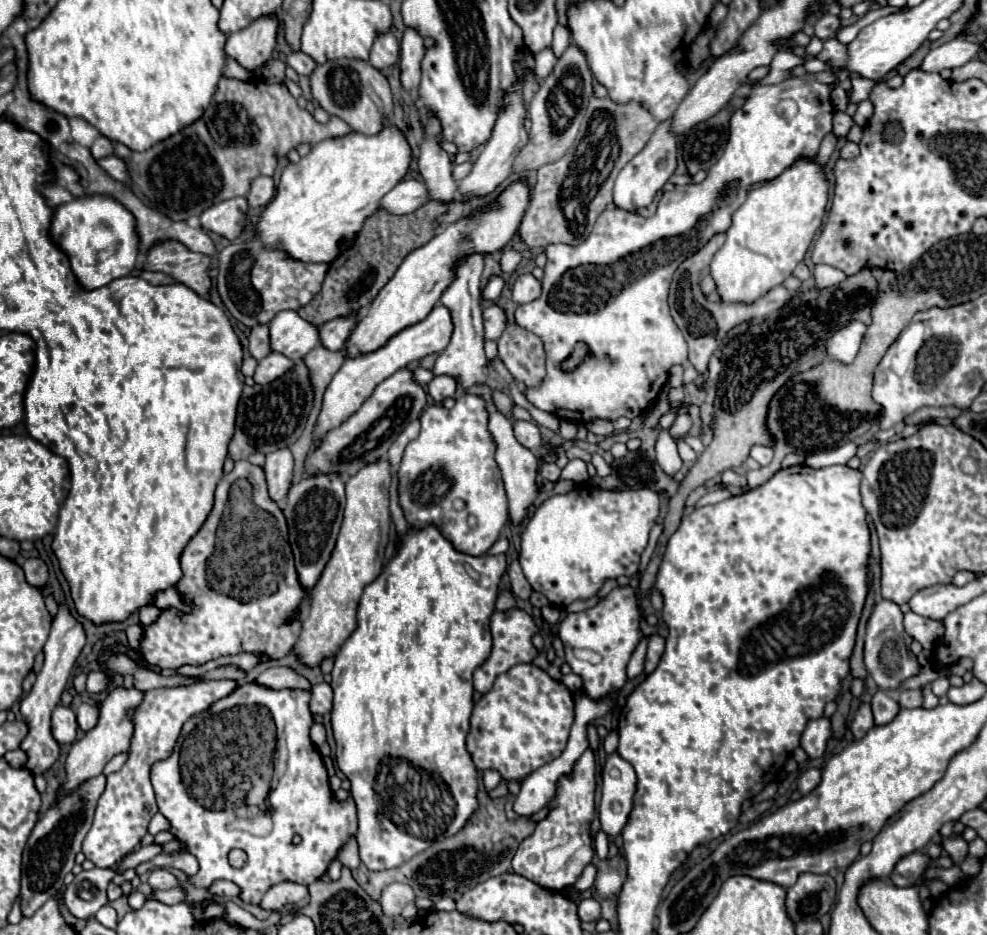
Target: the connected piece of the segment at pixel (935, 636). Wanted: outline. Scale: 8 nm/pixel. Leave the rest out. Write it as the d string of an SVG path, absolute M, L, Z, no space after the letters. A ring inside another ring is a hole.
M915 612L905 614L905 630L909 636L913 636L925 650L933 650L941 642L943 624L939 620L923 618Z

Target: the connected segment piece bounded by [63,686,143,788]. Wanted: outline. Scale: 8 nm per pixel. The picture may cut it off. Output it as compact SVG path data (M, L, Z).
M117 686L113 688L107 698L99 706L99 720L93 730L89 730L81 740L77 740L67 756L67 778L63 788L73 788L73 784L81 784L81 780L93 778L103 772L105 764L119 752L125 752L131 744L135 732L135 710L143 702L143 692L137 688Z

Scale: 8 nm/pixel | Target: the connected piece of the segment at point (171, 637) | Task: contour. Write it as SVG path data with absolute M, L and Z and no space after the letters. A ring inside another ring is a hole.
M239 460L235 468L221 478L213 512L203 524L203 530L199 530L183 550L181 568L183 578L177 588L183 598L193 600L195 610L193 614L181 614L175 608L167 608L155 624L143 628L141 652L149 664L177 670L185 664L203 666L225 654L261 652L271 658L283 658L293 650L301 622L295 618L295 626L289 624L305 598L305 590L297 580L293 552L287 542L285 516L267 496L261 466ZM251 486L263 492L257 504L259 508L251 502Z

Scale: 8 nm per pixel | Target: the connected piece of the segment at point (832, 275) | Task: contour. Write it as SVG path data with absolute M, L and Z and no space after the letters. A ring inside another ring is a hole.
M815 266L813 270L813 276L815 276L815 282L817 282L817 288L819 290L825 290L825 288L831 288L839 282L845 280L845 274L839 270L839 268L833 268L833 266Z

